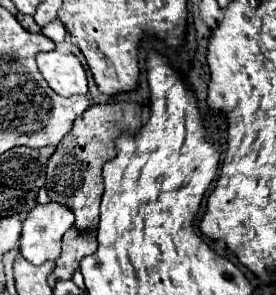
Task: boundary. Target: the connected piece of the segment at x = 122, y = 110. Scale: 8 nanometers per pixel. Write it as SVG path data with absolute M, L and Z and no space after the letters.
M135 102L91 106L79 116L69 134L63 136L55 154L47 164L47 192L53 202L59 202L73 210L75 228L79 232L97 232L99 226L99 202L103 196L101 168L107 160L115 158L115 140L123 134L137 134L143 126L143 108Z

